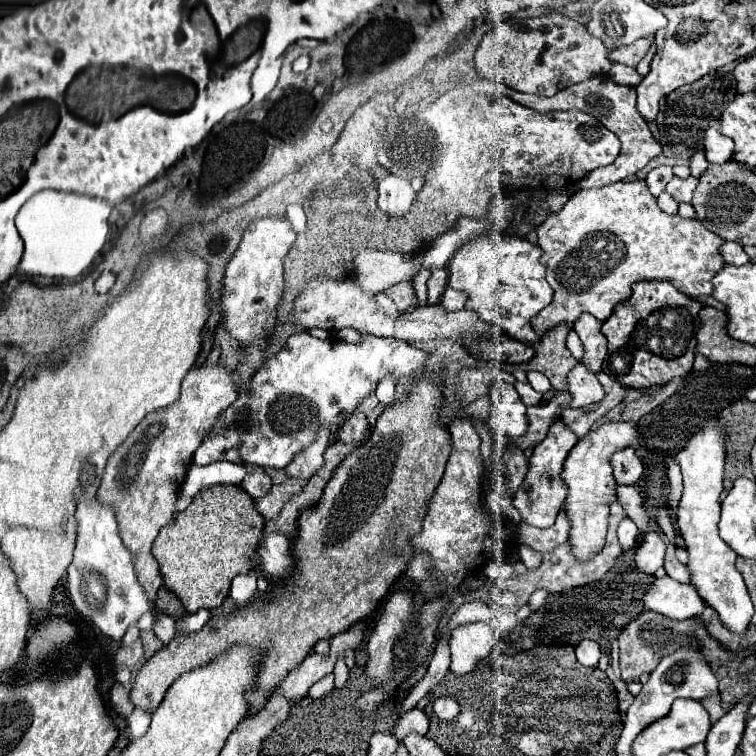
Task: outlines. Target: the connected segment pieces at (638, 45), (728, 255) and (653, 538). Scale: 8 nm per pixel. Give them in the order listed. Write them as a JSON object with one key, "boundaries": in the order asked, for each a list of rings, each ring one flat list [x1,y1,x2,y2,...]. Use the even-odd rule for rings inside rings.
{"boundaries":[[[639,39,639,41,631,43,631,45,623,45,621,49,611,51,611,59,613,59,613,63,623,63,623,65,635,67,645,57,649,47,651,47,649,39]],[[723,243,719,247,719,255,723,257,723,261,727,265,737,265,739,267,739,265,745,265,749,261,747,253,743,251,743,247,739,243]],[[647,533,641,545,635,549,633,555,635,569,653,575,659,567,663,567,663,557,665,557,665,543,657,533]]]}

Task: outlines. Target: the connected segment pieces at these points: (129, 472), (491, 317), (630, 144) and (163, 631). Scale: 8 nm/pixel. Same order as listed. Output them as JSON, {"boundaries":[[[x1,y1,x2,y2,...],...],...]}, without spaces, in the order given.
{"boundaries":[[[219,365,195,367,183,379,179,399,165,409,149,413,107,461,97,499,99,503,115,509,123,543,133,555,137,579,151,603,155,601,157,589,163,583,159,563,151,553,151,545,159,529,175,519,175,501,179,497,195,449,203,443,219,415,235,399,237,387,229,369]],[[477,237,465,243,451,259,449,285,467,293,467,309,477,311,479,319,501,325,519,341,537,343,539,335,535,335,529,321,551,303,551,287,545,281,541,255,541,249,525,237]],[[597,75,593,79,587,79,583,83,571,85,559,93,555,93,553,97,535,97,535,95,527,95,527,93,519,93,513,91,511,87,503,85,503,83,495,83,495,91,507,95,511,101,535,109,539,113,549,113,549,111,567,111,567,109,579,109,587,115,593,115,597,121,601,121,609,131,613,131,619,141,621,141,621,153,619,157,613,161,613,165,601,167,591,171,589,175,585,175,579,181,581,189,597,189,609,183,617,183,629,175,635,175,637,171,641,171,653,157,661,155,661,143,657,143,647,127,647,123,643,121,643,117,639,117,639,111,635,109,635,87,625,87,625,85,617,85,615,81,611,81,611,77,607,75]],[[155,615,155,635,167,645,175,637,175,619,169,615]]]}

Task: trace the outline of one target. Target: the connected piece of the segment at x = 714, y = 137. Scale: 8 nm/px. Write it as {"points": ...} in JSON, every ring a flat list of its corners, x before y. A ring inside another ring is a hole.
{"points":[[719,119,711,121,705,133,705,157,709,163,727,163,733,153,733,141,719,133]]}

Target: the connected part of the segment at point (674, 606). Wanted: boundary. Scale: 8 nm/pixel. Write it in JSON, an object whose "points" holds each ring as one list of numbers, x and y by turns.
{"points":[[671,577,655,579,655,583,647,589,643,603,647,609,663,613,675,621,691,619,701,615,703,599,691,589,689,583,679,583]]}

